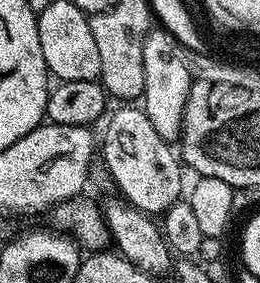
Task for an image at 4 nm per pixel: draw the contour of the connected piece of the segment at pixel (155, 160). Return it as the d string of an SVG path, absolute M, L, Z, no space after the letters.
M118 107L118 110L115 111L114 114L111 112L109 114L108 120L105 122L106 130L103 131L103 133L100 133L100 161L102 157L102 161L104 164L106 164L106 169L108 172L110 172L110 177L112 180L115 181L116 184L118 184L118 189L123 198L125 200L129 201L131 205L135 205L135 207L138 208L139 211L142 213L148 213L151 215L161 215L165 213L166 209L168 207L172 207L172 203L176 203L180 200L180 198L183 196L184 193L184 185L182 189L182 173L184 174L183 166L180 164L180 157L177 152L174 153L172 150L171 142L168 142L160 136L158 132L156 132L156 127L152 127L152 119L148 119L148 115L146 114L146 110L141 107Z

